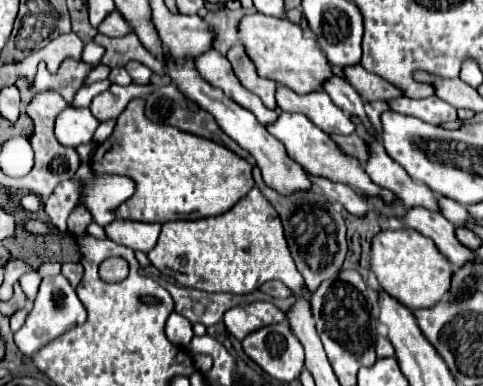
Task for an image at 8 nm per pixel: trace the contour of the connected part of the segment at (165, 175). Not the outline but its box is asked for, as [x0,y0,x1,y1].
[92,98,254,224]

